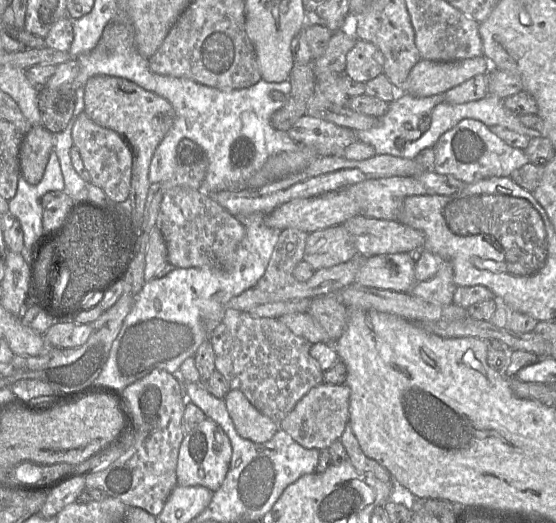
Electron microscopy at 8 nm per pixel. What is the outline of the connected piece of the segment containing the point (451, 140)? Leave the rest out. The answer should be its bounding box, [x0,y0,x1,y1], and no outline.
[433,118,529,184]

